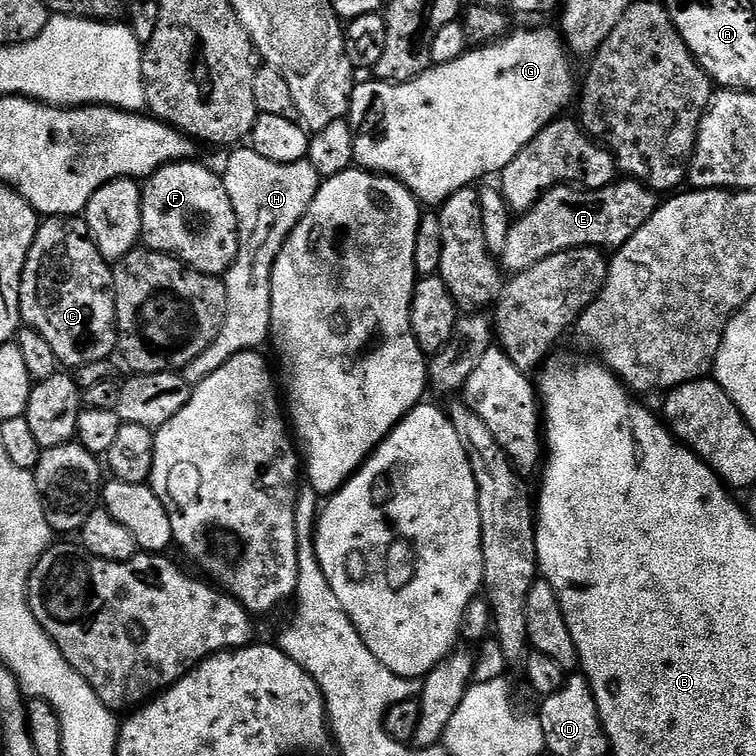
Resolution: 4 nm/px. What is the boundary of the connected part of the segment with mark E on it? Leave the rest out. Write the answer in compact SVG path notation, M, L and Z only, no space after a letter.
M620 178L607 184L605 188L595 190L581 190L576 186L551 188L540 197L539 202L530 211L519 213L513 219L510 234L506 238L506 246L498 257L498 263L505 273L515 274L530 270L538 266L538 262L571 248L618 249L626 242L630 242L630 238L634 238L634 234L638 234L642 226L646 226L646 222L655 214L657 207L657 193L649 189L646 184L631 178Z

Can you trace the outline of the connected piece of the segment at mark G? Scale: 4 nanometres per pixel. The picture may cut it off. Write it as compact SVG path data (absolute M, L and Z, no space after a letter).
M555 27L554 29L540 28L537 32L514 32L496 40L495 43L486 44L484 47L473 47L465 52L462 58L458 58L454 62L437 64L423 72L418 78L407 80L404 84L390 84L375 78L369 78L365 84L357 83L351 96L351 111L353 113L361 112L360 128L358 124L358 135L354 142L355 163L365 172L393 176L394 179L400 180L424 206L439 206L450 198L450 194L475 185L477 183L475 180L480 180L483 176L490 175L491 172L493 174L503 172L509 162L540 133L540 129L557 119L563 113L560 111L571 100L573 103L578 92L578 80L572 77L573 57L561 39L561 33Z

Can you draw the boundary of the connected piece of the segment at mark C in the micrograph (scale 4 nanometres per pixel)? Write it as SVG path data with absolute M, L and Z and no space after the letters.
M49 216L36 231L20 279L20 318L50 342L65 369L79 370L88 364L108 360L111 352L117 351L116 291L112 288L112 270L113 265L102 258L87 222L80 216Z

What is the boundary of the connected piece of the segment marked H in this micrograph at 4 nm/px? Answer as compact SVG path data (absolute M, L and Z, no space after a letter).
M240 146L231 152L233 154L222 171L222 179L238 218L238 258L234 258L222 277L226 286L226 318L222 322L222 330L218 330L218 338L210 342L208 349L182 370L185 382L193 386L210 378L214 370L222 370L234 354L260 350L264 343L269 343L272 334L274 262L288 235L306 214L310 202L314 202L322 183L318 170L314 170L307 158L293 164L283 164L262 158L262 154L253 151L250 146Z

